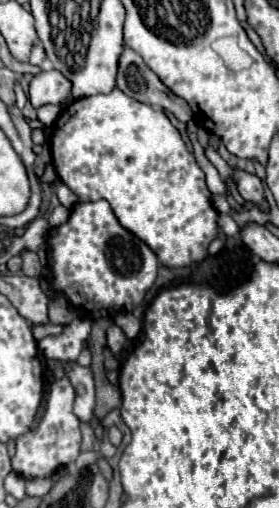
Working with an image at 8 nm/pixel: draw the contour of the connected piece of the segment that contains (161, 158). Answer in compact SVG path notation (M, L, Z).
M115 88L109 94L79 98L63 108L57 122L51 126L51 154L57 176L75 192L79 202L107 200L119 218L121 226L141 238L157 254L163 266L187 266L201 262L207 256L207 246L217 238L217 212L209 202L205 174L197 166L195 156L187 150L177 128L169 122L163 110L133 100Z

